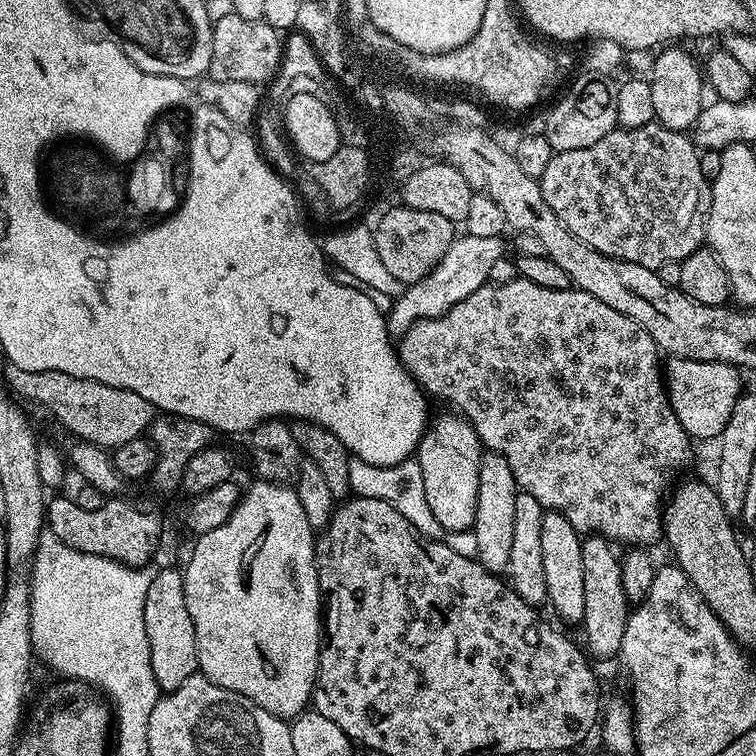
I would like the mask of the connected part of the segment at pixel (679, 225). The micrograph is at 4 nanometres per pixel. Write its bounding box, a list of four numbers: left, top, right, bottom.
[539,123,710,269]

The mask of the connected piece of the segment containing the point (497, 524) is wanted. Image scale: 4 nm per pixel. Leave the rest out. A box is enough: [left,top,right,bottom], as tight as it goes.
[470,451,518,573]

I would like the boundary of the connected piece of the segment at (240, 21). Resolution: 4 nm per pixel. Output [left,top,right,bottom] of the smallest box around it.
[207,10,282,85]

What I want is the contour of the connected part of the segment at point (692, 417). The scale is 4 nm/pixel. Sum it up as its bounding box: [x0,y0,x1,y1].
[666,359,742,441]

